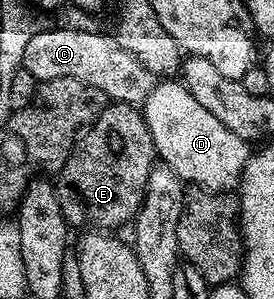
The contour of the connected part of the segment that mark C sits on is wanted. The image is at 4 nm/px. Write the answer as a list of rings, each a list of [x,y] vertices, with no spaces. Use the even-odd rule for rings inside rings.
[[[48,26],[31,37],[25,48],[22,70],[33,73],[36,81],[53,77],[73,77],[101,89],[101,93],[116,103],[142,105],[154,89],[157,77],[129,49],[119,44],[114,34],[102,35],[99,31],[78,31],[75,27]]]

